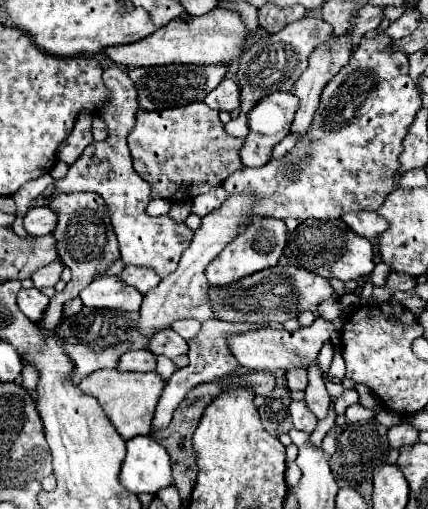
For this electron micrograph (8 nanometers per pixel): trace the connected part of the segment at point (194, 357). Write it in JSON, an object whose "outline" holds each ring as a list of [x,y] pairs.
{"outline":[[[207,321],[207,323],[203,323],[199,335],[189,341],[189,353],[187,353],[189,355],[189,365],[183,367],[183,369],[177,369],[163,389],[163,395],[161,395],[159,405],[155,409],[155,419],[153,419],[155,429],[163,429],[163,427],[169,425],[175,407],[185,399],[185,395],[195,385],[223,379],[223,377],[227,377],[227,375],[231,375],[233,371],[239,369],[239,361],[235,361],[235,357],[231,357],[231,353],[227,353],[227,345],[223,345],[223,337],[219,337],[219,333],[239,333],[239,331],[247,331],[247,329],[255,329],[255,325],[227,323],[227,321]]]}

